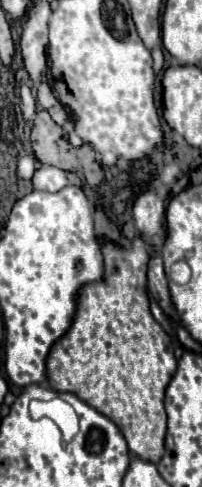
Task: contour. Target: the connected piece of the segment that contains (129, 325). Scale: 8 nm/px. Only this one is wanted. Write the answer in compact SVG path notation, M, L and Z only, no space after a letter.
M140 237L132 241L132 249L122 249L116 243L104 239L98 239L98 243L104 257L104 277L96 283L86 283L80 287L72 325L48 353L46 379L52 389L74 393L98 413L112 419L124 435L132 455L158 463L164 455L166 435L164 391L176 373L176 357L170 349L170 337L150 313L150 301L146 295L146 265L150 253L146 251Z

